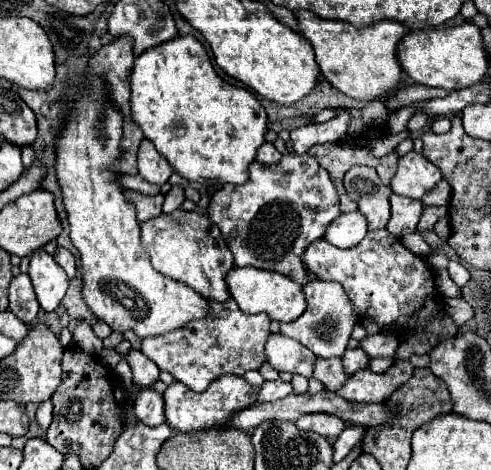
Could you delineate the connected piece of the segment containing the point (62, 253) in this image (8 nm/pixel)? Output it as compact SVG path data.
M57 248L57 252L55 252L53 256L55 256L57 264L67 272L69 278L73 278L73 276L77 274L77 262L75 262L75 256L73 256L69 250L65 250L65 248Z

